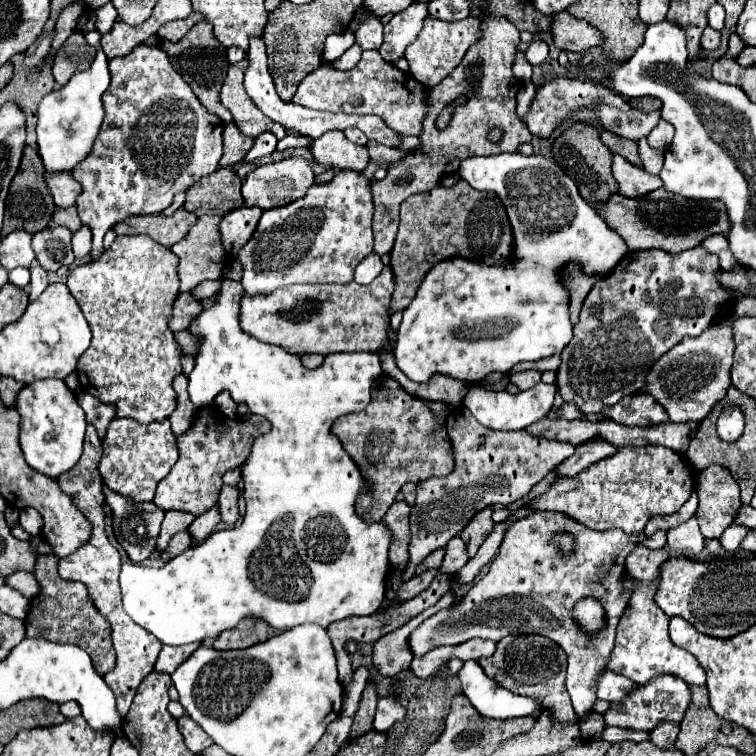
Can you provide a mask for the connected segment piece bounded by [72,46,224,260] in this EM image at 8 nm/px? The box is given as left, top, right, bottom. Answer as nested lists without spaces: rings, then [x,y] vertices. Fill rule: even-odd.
[[[136,46],[130,54],[112,58],[110,74],[112,82],[108,92],[104,92],[106,116],[100,136],[96,138],[88,158],[72,170],[72,176],[82,184],[82,194],[76,200],[78,216],[94,236],[90,260],[98,260],[102,256],[104,234],[114,228],[114,224],[136,214],[160,214],[172,204],[174,194],[186,192],[202,176],[216,172],[222,158],[222,120],[202,106],[158,46]]]

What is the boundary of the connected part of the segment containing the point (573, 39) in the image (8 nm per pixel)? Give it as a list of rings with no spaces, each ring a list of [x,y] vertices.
[[[568,10],[552,14],[550,32],[554,44],[560,50],[570,50],[570,52],[584,52],[592,46],[598,46],[602,40],[600,32],[596,32],[588,22],[572,16]]]

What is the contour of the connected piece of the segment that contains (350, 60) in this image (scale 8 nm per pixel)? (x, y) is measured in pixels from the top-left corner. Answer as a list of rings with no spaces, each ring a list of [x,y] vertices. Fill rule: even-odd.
[[[354,44],[354,46],[348,48],[338,60],[334,60],[332,66],[334,66],[336,70],[352,70],[354,64],[360,60],[360,54],[362,54],[362,48],[360,48],[358,44]]]

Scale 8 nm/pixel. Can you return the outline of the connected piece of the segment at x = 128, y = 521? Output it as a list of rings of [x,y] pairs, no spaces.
[[[104,486],[106,504],[112,506],[112,528],[120,546],[128,552],[132,562],[144,562],[156,552],[156,538],[164,520],[164,510],[154,502],[132,504],[124,496],[116,496]]]

